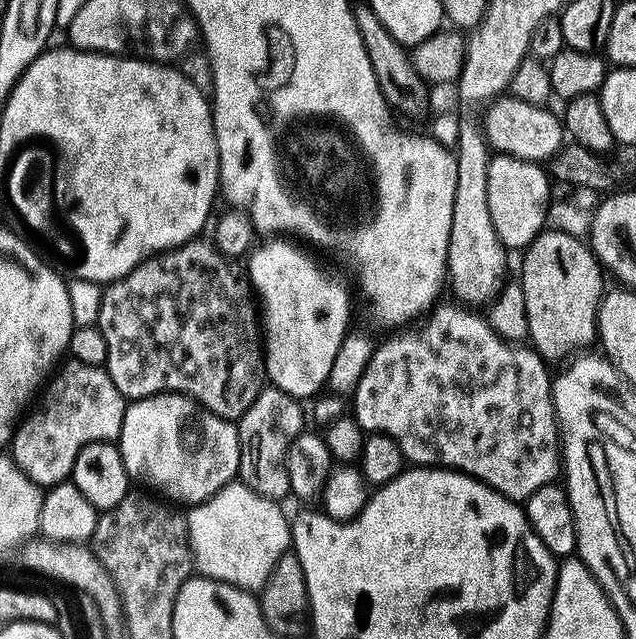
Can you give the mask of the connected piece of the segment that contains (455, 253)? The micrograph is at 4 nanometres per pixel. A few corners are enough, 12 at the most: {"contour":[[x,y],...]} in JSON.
{"contour":[[463,120],[446,254],[466,305],[504,285],[507,248],[489,213],[486,136]]}

